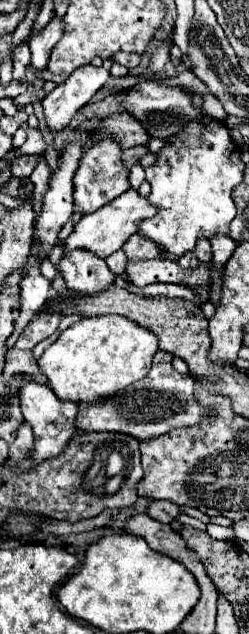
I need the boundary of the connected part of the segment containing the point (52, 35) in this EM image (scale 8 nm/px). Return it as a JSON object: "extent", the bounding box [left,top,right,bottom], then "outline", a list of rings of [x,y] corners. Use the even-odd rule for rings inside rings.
{"extent":[28,16,64,70],"outline":[[[54,16],[44,30],[40,30],[36,36],[32,36],[28,40],[28,46],[32,50],[32,66],[34,68],[38,68],[38,70],[46,68],[50,50],[62,38],[62,34],[64,34],[64,18]]]}

